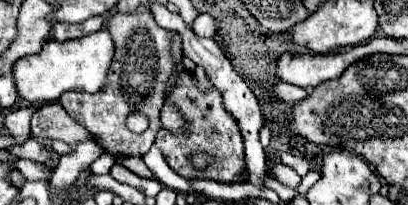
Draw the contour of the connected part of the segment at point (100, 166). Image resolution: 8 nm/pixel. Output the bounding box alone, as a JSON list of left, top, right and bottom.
[92,152,115,173]

